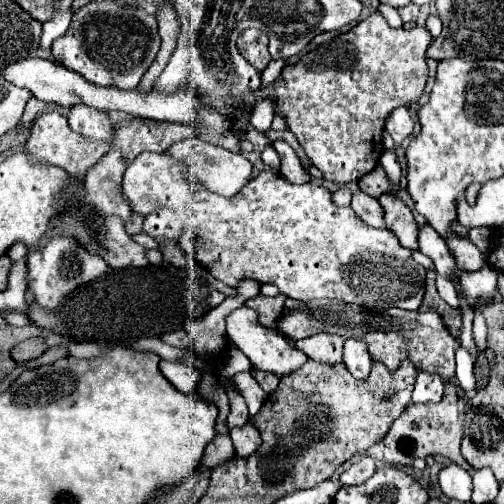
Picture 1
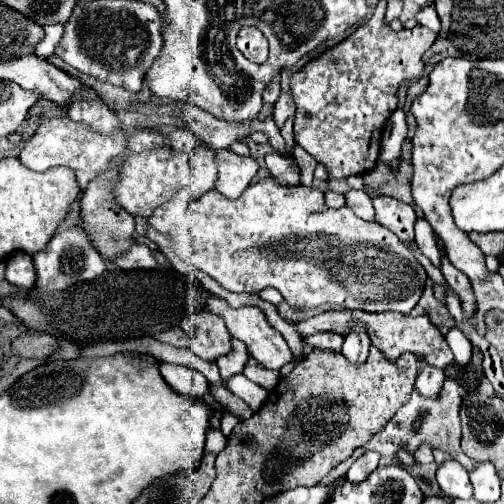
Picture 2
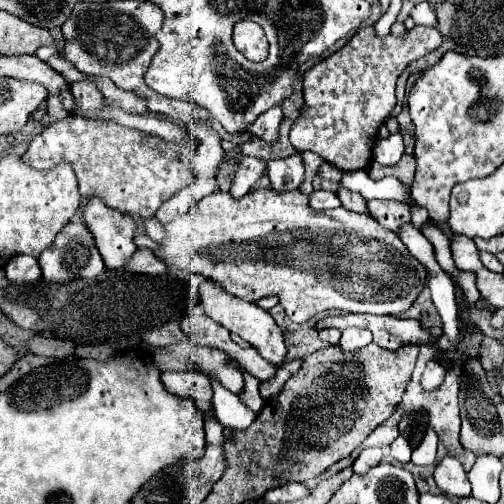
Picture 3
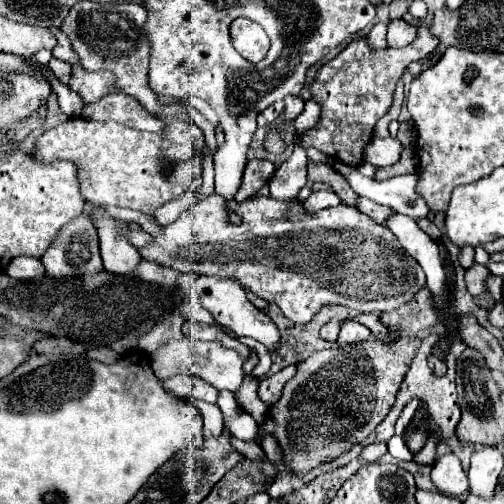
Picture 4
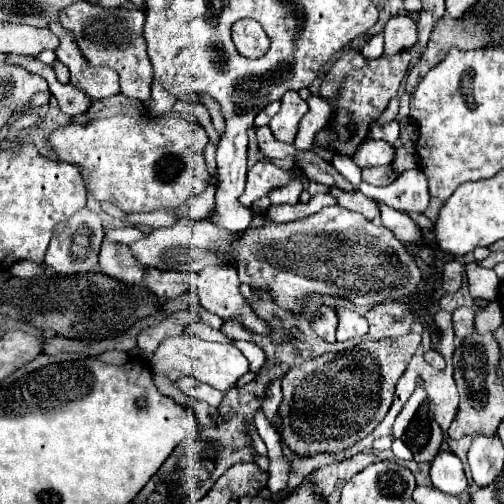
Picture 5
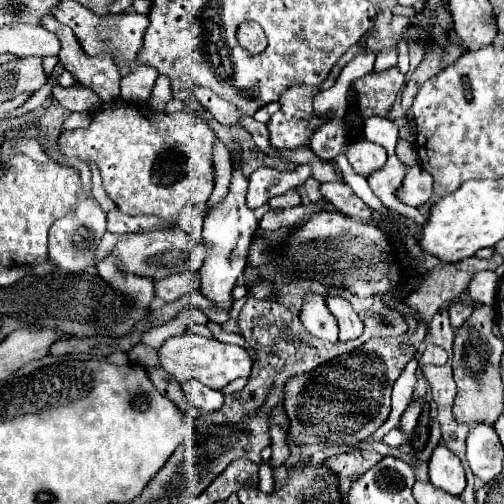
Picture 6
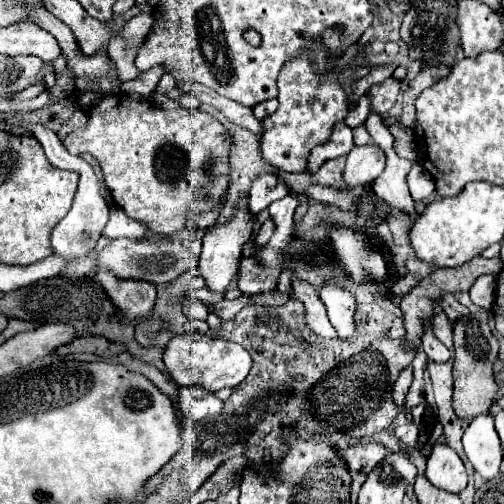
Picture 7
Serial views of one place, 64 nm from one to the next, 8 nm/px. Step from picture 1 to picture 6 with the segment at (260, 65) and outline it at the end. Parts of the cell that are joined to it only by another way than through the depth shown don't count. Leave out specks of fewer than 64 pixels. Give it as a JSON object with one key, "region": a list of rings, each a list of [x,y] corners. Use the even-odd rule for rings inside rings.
{"region":[[[252,22],[240,24],[236,36],[238,36],[240,44],[252,54],[262,52],[266,48],[266,36],[264,36],[264,32],[262,32],[262,28],[258,24],[252,24]]]}

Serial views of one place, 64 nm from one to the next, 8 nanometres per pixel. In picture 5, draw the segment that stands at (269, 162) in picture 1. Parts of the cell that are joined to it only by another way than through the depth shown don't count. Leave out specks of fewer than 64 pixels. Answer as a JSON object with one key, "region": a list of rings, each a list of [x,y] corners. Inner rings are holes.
{"region":[[[312,94],[308,98],[310,110],[306,112],[306,116],[304,116],[302,124],[300,124],[300,136],[296,138],[296,146],[300,150],[312,148],[316,132],[322,130],[330,122],[330,118],[332,118],[332,114],[336,110],[334,104],[330,104],[330,102],[332,102],[330,98],[322,98],[318,94]],[[294,180],[292,184],[270,192],[270,202],[272,204],[296,204],[300,200],[300,192],[302,192],[302,182]]]}

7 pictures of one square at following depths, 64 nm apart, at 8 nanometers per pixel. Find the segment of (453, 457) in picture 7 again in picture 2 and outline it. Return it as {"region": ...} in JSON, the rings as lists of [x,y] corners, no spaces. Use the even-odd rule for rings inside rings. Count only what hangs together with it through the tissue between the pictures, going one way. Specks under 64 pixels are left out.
{"region":[[[446,460],[436,470],[436,480],[440,484],[440,490],[448,498],[472,498],[472,486],[468,480],[468,472],[464,466],[456,460]]]}

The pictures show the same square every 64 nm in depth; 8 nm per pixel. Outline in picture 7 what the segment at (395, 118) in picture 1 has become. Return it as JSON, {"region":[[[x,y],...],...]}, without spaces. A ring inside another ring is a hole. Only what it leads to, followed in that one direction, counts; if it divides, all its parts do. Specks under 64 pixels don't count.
{"region":[[[354,146],[346,158],[344,182],[348,188],[360,188],[372,182],[384,170],[386,154],[380,146]]]}

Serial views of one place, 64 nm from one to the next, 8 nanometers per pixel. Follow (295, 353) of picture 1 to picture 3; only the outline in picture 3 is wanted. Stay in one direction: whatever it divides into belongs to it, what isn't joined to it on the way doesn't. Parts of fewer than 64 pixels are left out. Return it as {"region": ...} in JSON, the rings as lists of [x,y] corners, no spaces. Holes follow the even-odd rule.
{"region":[[[204,280],[198,286],[198,294],[200,294],[200,304],[202,304],[206,316],[210,316],[218,324],[222,324],[226,330],[230,330],[230,332],[238,334],[240,338],[244,338],[246,342],[250,342],[258,350],[258,354],[262,358],[266,358],[270,364],[278,364],[278,362],[284,360],[286,346],[284,346],[282,332],[276,326],[274,318],[266,310],[262,310],[262,308],[254,306],[252,302],[246,302],[246,300],[242,300],[238,296],[232,296],[230,292],[224,290],[222,284],[212,282],[212,280]]]}

